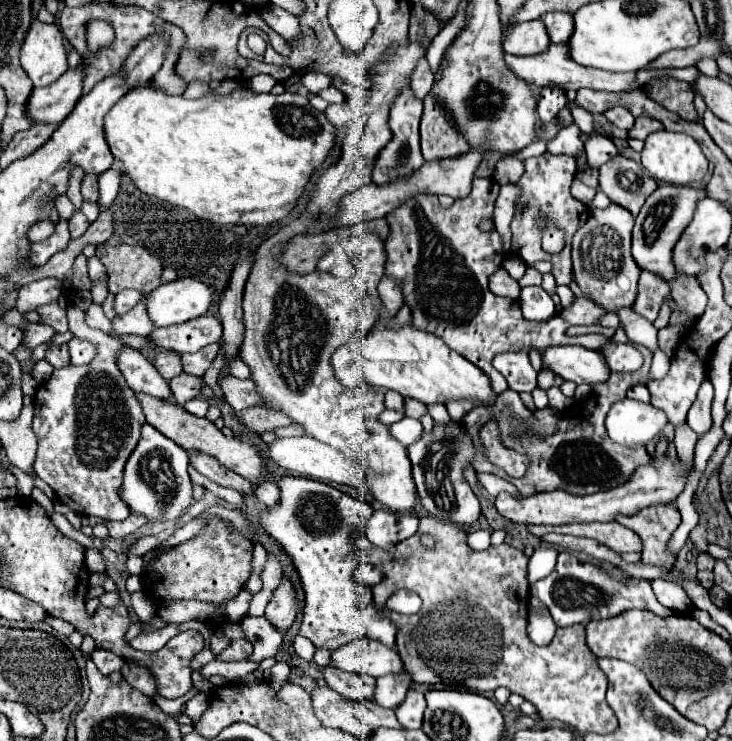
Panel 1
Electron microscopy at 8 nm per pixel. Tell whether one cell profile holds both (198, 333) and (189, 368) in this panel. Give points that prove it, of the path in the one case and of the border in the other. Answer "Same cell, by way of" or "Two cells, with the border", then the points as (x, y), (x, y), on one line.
Two cells, with the border (182, 355), (183, 353), (199, 352), (202, 351), (202, 348), (205, 348), (210, 344), (214, 345), (218, 343)

